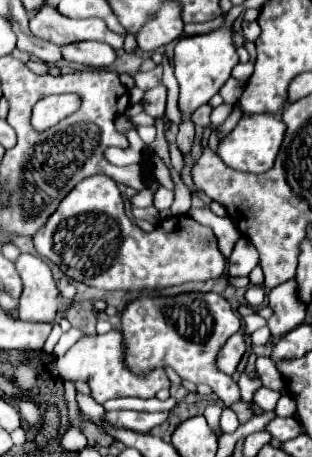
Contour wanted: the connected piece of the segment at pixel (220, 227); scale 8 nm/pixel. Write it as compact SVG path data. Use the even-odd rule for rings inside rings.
M209 206L194 212L194 214L190 214L190 216L196 218L200 224L206 224L206 226L210 226L214 230L214 234L216 234L218 239L218 248L222 250L224 258L228 258L232 248L234 248L234 244L236 244L236 240L240 238L240 232L238 232L236 224L228 222L228 218L220 218L220 216L214 214L209 209Z

